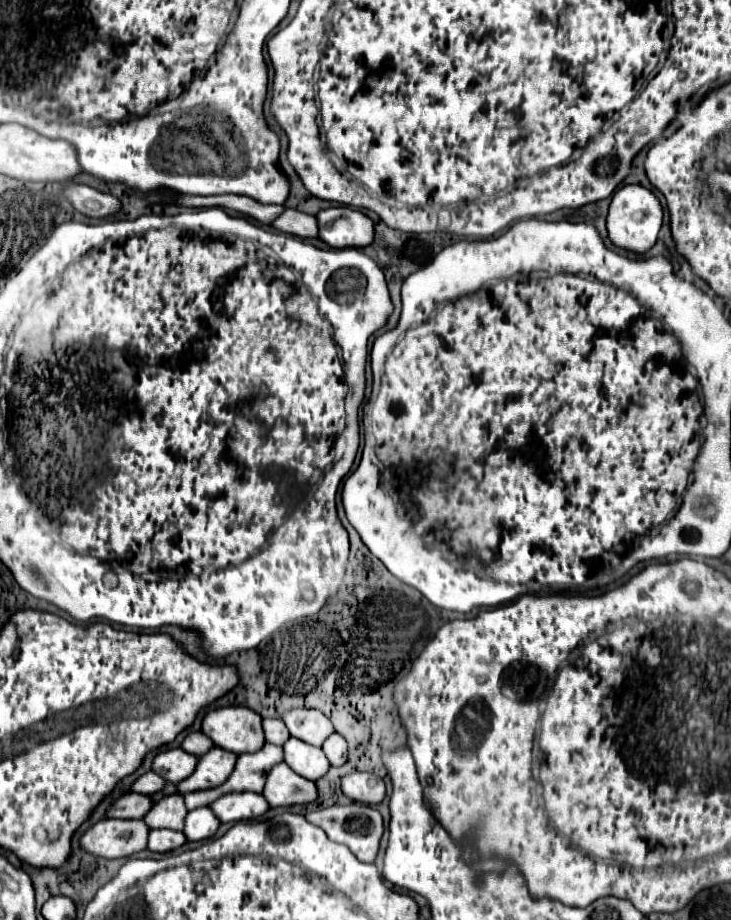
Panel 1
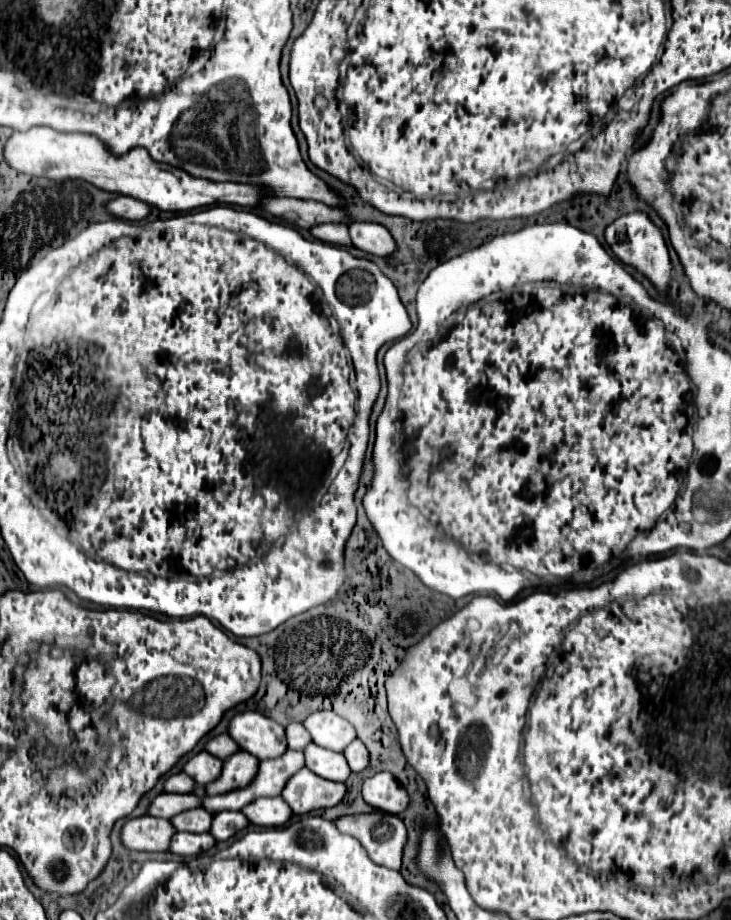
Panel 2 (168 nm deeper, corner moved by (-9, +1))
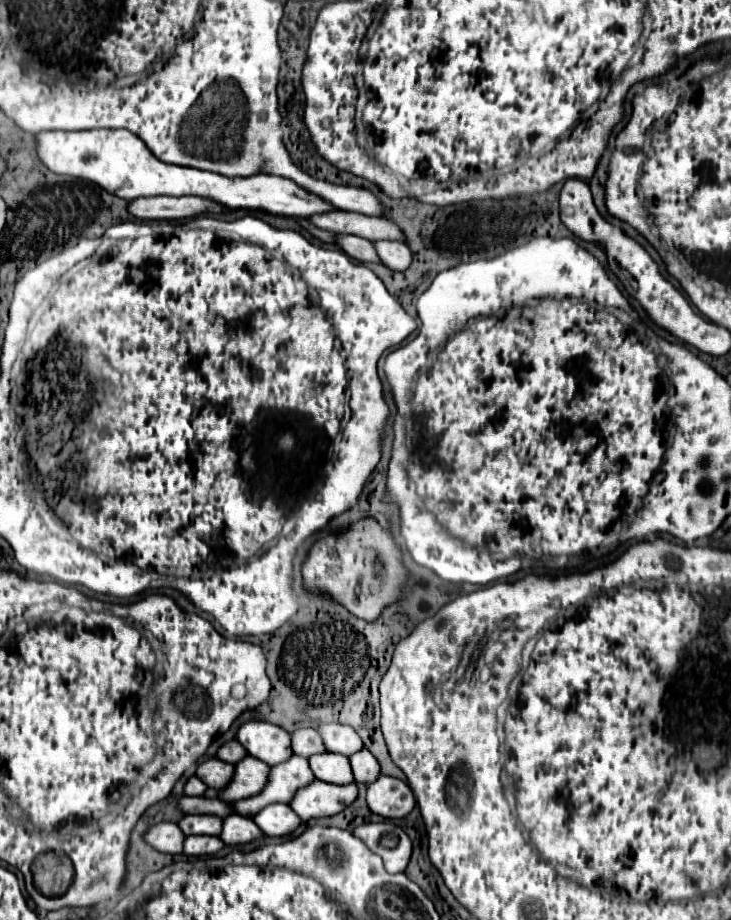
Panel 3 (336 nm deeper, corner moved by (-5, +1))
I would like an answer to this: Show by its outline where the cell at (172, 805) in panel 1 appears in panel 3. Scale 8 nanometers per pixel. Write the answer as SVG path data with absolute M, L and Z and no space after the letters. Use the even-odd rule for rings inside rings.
M185 816L179 822L179 828L189 834L209 834L209 836L219 836L221 834L221 820L217 816Z

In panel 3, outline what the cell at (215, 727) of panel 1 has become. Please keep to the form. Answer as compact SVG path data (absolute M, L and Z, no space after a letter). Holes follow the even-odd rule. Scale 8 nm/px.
M251 720L243 724L237 732L237 740L251 756L265 760L269 766L277 766L293 756L289 732L269 722Z

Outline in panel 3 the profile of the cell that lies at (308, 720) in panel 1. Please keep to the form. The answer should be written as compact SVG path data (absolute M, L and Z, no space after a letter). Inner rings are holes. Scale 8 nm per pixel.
M323 724L319 726L319 734L329 752L337 752L343 756L355 754L363 750L363 742L359 742L359 734L345 724Z

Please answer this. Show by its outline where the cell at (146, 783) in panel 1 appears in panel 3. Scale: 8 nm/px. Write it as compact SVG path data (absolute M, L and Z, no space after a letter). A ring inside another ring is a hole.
M197 776L189 778L187 784L185 784L185 794L187 794L187 796L203 796L203 794L205 794L203 782L201 782Z

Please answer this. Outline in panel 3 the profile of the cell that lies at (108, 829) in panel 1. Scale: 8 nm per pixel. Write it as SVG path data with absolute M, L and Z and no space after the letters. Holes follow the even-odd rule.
M161 822L161 824L151 826L151 830L145 834L145 840L159 852L181 854L185 834L181 832L181 828L175 822Z

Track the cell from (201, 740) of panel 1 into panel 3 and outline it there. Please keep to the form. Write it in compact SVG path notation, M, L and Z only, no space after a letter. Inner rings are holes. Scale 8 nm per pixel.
M231 740L231 742L223 744L223 746L219 748L219 752L217 752L217 758L219 758L219 760L225 760L225 762L229 762L229 764L235 764L235 762L239 762L239 760L245 758L245 756L247 756L247 750L245 750L237 740Z

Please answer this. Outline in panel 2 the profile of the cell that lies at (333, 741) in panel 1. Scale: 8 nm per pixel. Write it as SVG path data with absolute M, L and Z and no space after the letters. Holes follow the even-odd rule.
M355 738L355 740L343 750L343 756L347 758L347 764L349 764L349 768L351 768L353 772L361 772L361 770L365 770L367 764L369 764L369 752L367 752L365 744L363 744L359 738Z

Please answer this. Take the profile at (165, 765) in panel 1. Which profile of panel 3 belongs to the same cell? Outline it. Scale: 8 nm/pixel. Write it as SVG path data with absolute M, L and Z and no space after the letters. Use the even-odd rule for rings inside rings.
M211 758L203 764L199 764L197 778L201 778L209 788L223 790L227 786L229 778L233 778L233 764L227 764L219 758Z

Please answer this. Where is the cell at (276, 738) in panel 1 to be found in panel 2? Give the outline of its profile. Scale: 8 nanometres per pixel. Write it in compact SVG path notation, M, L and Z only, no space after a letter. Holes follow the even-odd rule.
M291 722L287 728L285 728L285 734L287 734L287 746L291 750L303 750L309 742L311 742L311 736L309 732L303 728L303 724L299 722Z

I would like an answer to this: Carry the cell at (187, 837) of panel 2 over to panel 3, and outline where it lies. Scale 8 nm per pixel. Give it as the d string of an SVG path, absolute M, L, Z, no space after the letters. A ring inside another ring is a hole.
M187 836L185 838L185 854L189 856L213 856L225 844L219 836Z

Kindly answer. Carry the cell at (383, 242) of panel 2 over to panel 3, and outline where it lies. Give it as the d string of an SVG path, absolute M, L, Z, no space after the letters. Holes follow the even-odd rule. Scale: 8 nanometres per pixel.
M381 240L381 242L375 242L375 248L377 248L381 262L395 272L405 272L413 262L413 254L411 254L409 246L403 242Z

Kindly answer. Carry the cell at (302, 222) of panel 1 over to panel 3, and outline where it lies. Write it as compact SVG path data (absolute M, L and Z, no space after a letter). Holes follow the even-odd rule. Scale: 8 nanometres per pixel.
M339 236L339 240L337 240L337 244L339 244L339 248L343 250L343 252L347 252L351 258L355 258L355 260L361 260L361 262L381 262L379 258L377 258L377 250L375 250L375 246L373 246L373 242L371 240L365 240L365 238L359 238L359 236Z

